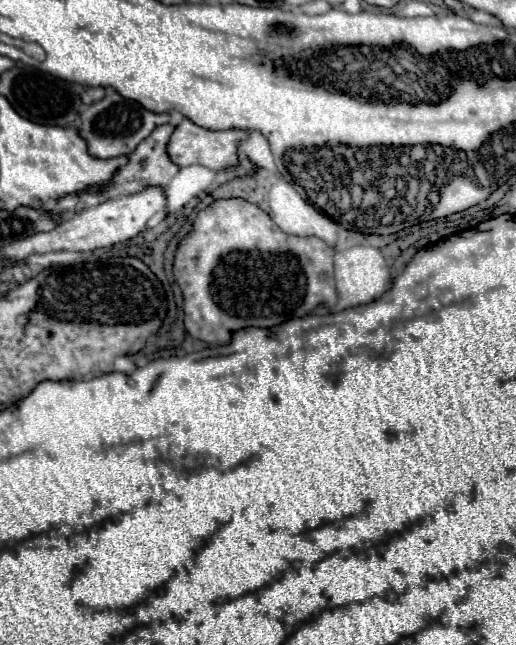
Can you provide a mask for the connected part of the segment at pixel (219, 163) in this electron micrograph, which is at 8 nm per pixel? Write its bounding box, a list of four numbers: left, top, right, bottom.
[168,118,248,172]

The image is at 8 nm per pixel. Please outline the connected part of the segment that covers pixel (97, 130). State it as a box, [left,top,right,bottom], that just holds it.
[80,92,170,158]

